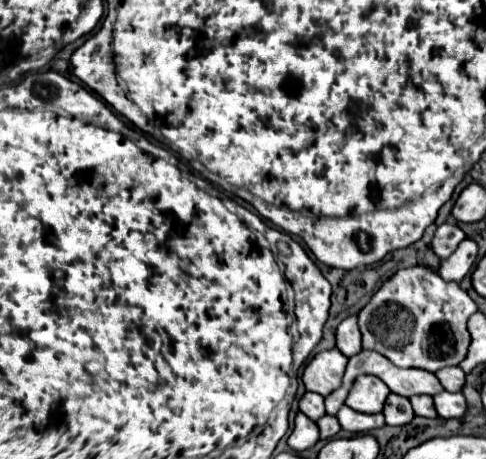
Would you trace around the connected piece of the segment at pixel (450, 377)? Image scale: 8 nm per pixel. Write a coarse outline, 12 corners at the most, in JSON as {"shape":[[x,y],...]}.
{"shape":[[444,367],[436,377],[444,389],[462,391],[466,373],[460,367]]}

